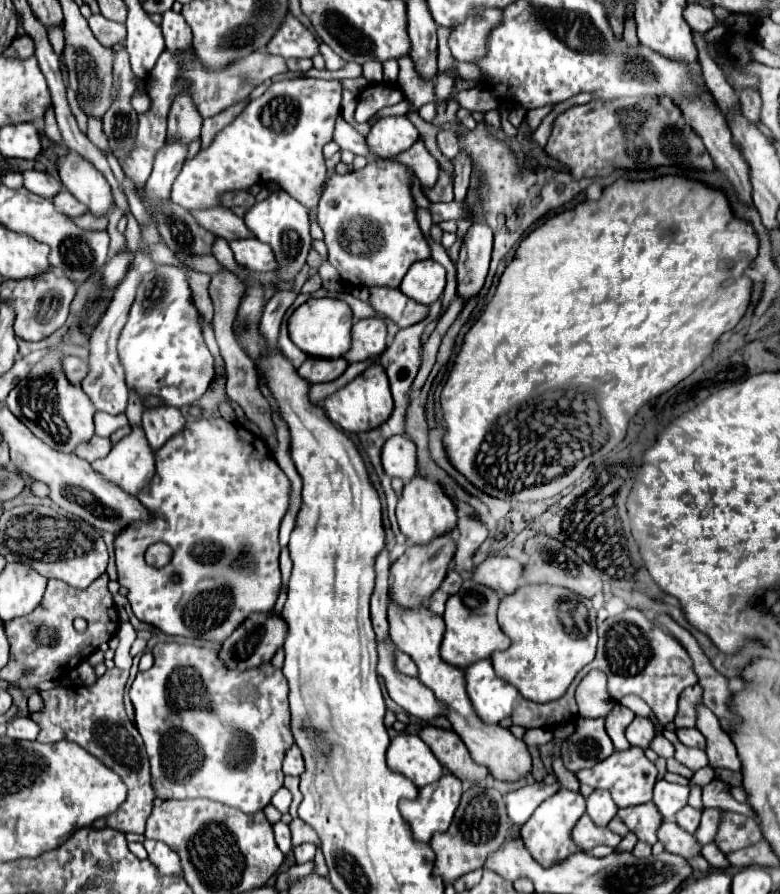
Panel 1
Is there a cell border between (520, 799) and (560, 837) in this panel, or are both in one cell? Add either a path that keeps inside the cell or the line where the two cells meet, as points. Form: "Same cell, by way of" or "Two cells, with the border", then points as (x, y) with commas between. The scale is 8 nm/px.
Two cells, with the border (522, 827), (536, 812), (536, 809), (547, 798), (554, 796), (560, 790), (560, 787)

